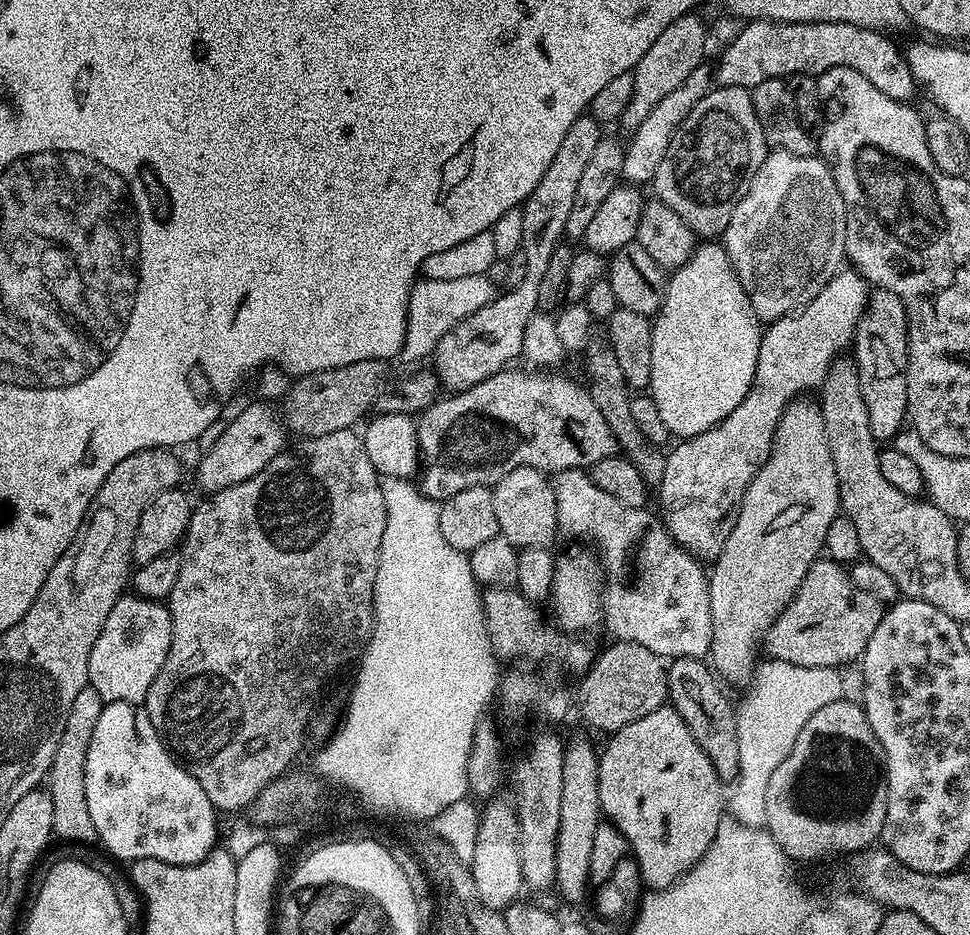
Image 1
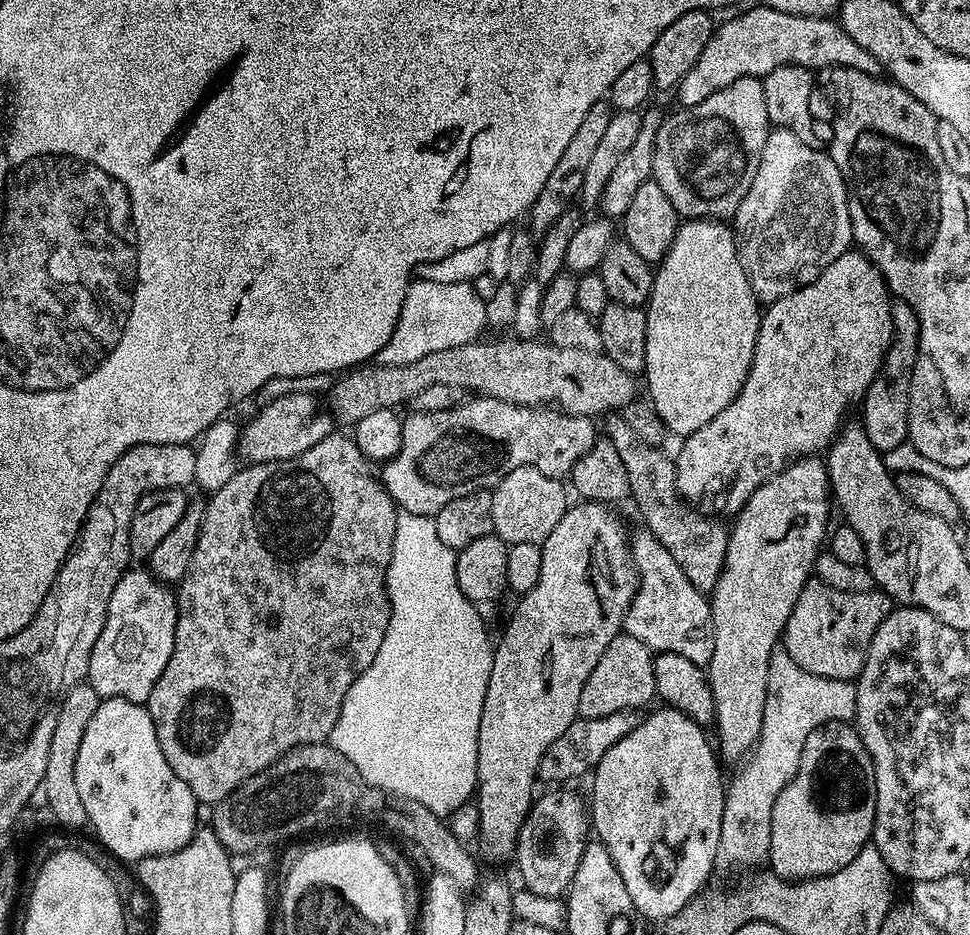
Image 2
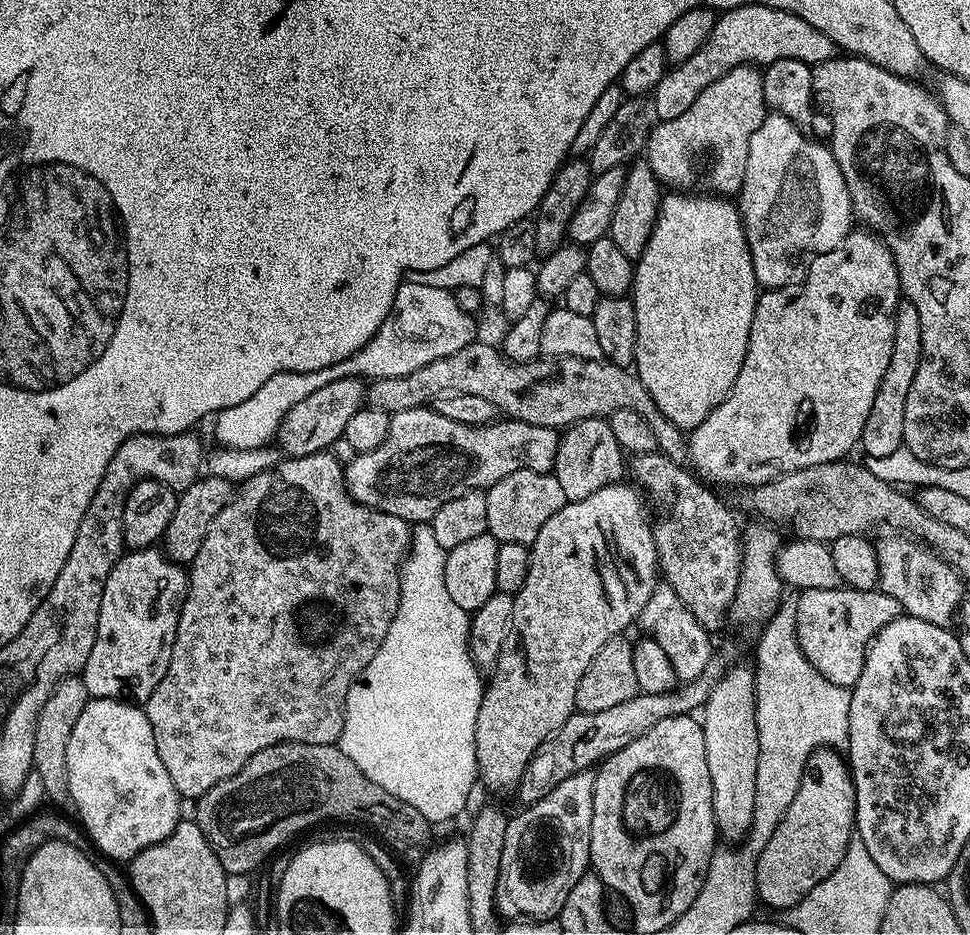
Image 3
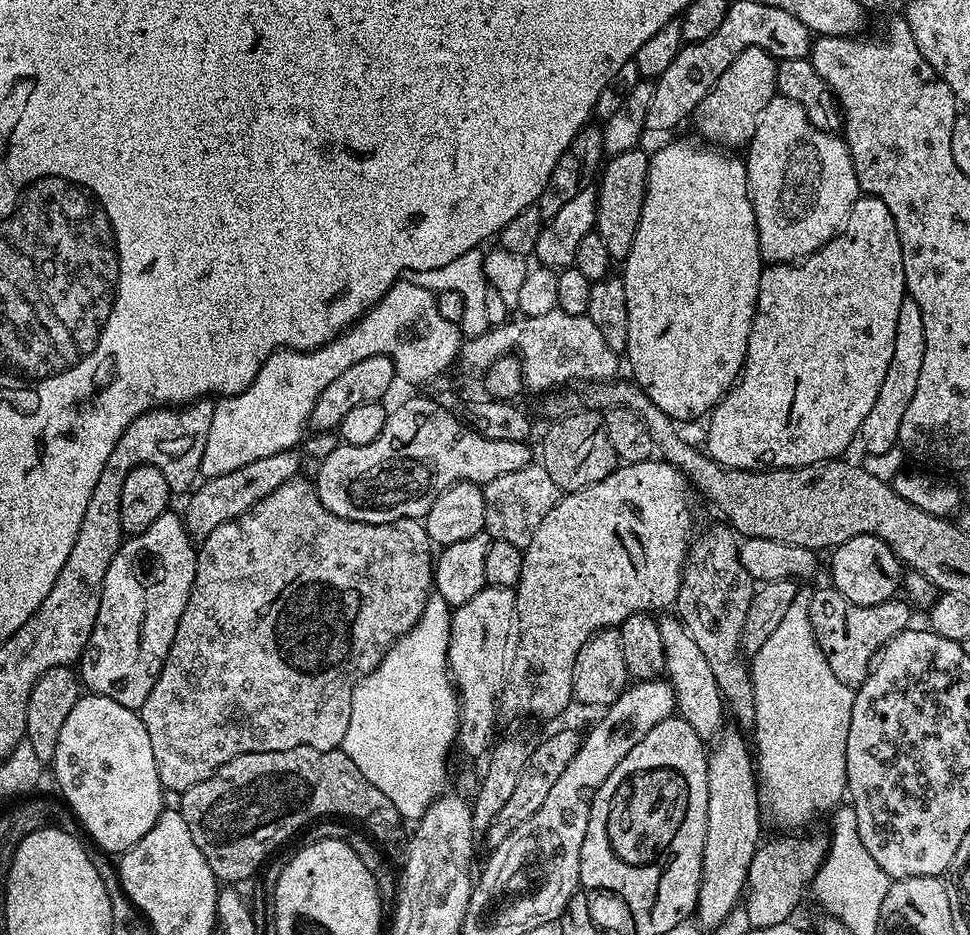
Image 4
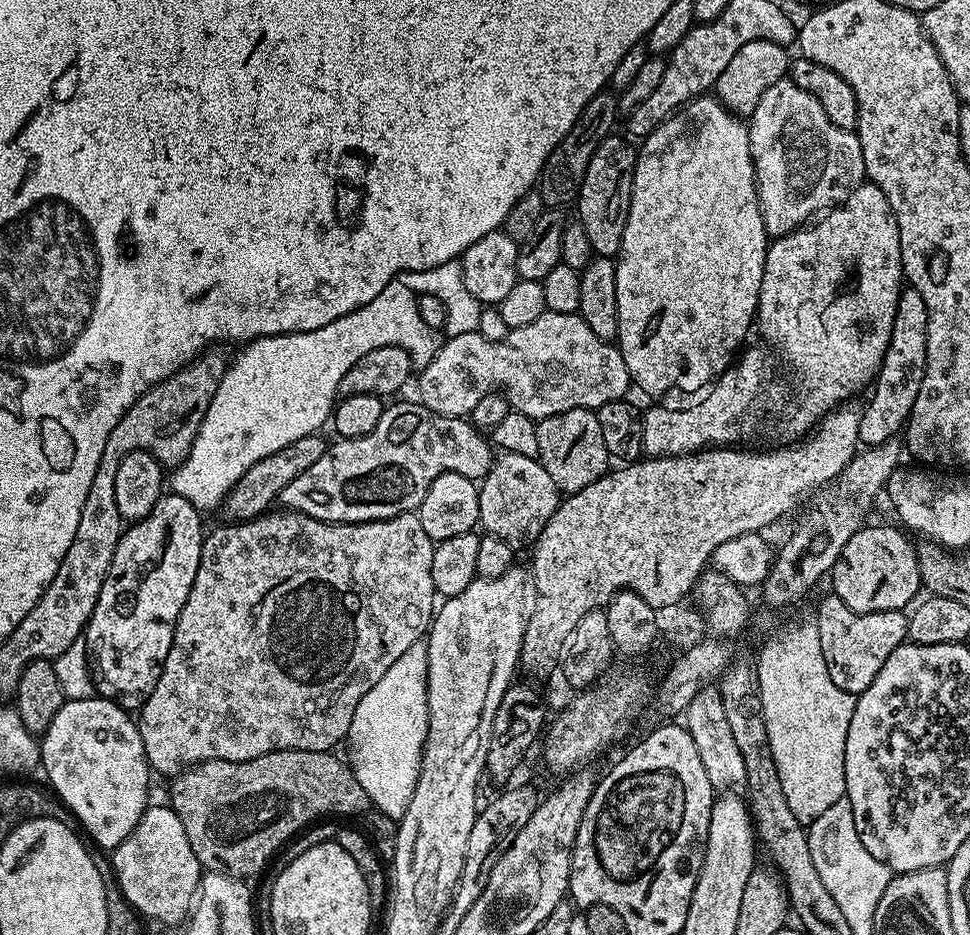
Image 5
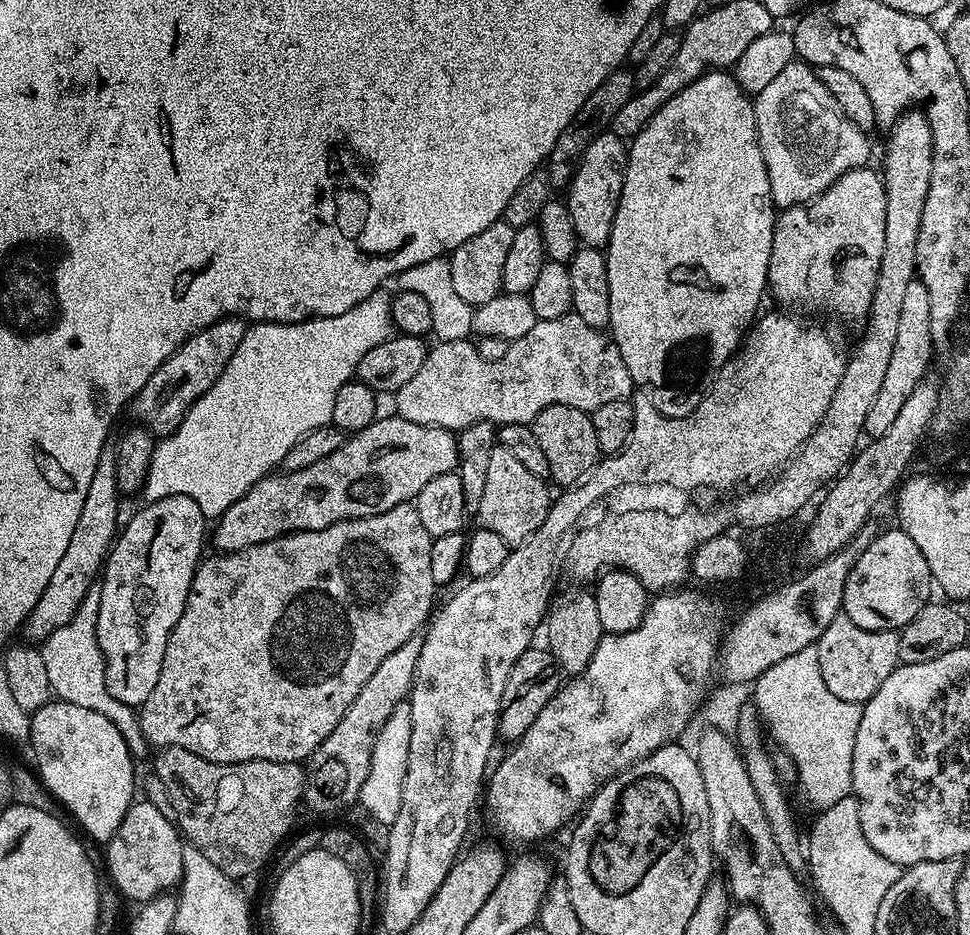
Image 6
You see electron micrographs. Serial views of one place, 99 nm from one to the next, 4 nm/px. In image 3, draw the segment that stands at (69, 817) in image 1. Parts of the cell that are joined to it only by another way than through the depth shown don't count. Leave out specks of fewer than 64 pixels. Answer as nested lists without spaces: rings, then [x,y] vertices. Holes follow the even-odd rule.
[[[79,675],[68,676],[54,686],[50,698],[46,698],[46,706],[42,706],[38,716],[32,766],[42,777],[45,797],[56,804],[65,803],[68,800],[66,746],[70,742],[70,730],[74,730],[74,722],[78,722],[78,714],[82,714],[82,710],[86,710],[89,699],[83,679]]]

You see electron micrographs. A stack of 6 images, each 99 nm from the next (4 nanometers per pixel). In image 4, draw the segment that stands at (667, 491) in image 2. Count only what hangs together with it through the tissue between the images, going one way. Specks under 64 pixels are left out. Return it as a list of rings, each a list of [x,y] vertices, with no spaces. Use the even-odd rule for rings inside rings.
[[[719,523],[713,526],[712,532],[704,532],[700,537],[697,535],[691,541],[684,562],[684,570],[680,573],[680,589],[676,595],[674,612],[684,629],[690,634],[690,638],[698,642],[702,654],[706,654],[706,662],[710,662],[710,670],[714,670],[716,685],[724,698],[731,719],[733,716],[741,724],[737,724],[741,729],[752,730],[756,726],[754,686],[749,665],[741,653],[740,639],[742,638],[742,626],[746,621],[746,612],[754,593],[754,579],[743,568],[743,562],[740,561],[741,545],[738,543],[737,533],[727,523]]]

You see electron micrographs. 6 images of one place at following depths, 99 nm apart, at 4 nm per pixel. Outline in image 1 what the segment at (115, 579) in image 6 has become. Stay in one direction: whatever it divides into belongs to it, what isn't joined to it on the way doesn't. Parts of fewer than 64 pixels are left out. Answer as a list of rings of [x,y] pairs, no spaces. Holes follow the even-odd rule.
[[[125,594],[114,602],[114,610],[106,617],[106,626],[102,626],[102,634],[98,634],[98,642],[90,650],[88,663],[88,682],[91,688],[107,703],[126,702],[143,705],[148,696],[154,678],[158,678],[158,670],[166,662],[166,654],[172,641],[172,619],[167,607],[161,601],[147,600],[135,594]]]

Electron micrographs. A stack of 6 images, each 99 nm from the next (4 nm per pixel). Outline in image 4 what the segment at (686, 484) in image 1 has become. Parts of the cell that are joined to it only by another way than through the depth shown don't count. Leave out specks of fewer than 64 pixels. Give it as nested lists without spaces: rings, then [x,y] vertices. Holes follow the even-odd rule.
[[[867,194],[861,195],[854,202],[852,213],[839,236],[834,237],[826,246],[805,256],[799,262],[790,264],[774,264],[765,267],[760,274],[756,313],[752,319],[752,329],[748,339],[748,349],[744,359],[744,371],[739,380],[732,385],[723,400],[712,409],[707,417],[708,445],[706,451],[713,460],[717,460],[723,468],[737,468],[743,472],[767,472],[781,468],[805,468],[807,464],[823,464],[826,460],[834,460],[845,455],[844,451],[859,437],[862,422],[866,422],[866,414],[874,407],[878,399],[878,390],[882,390],[882,378],[886,378],[886,369],[890,366],[890,358],[894,355],[894,330],[898,326],[898,309],[902,306],[906,295],[904,286],[904,267],[902,266],[902,246],[898,238],[898,230],[894,226],[894,214],[878,198]]]

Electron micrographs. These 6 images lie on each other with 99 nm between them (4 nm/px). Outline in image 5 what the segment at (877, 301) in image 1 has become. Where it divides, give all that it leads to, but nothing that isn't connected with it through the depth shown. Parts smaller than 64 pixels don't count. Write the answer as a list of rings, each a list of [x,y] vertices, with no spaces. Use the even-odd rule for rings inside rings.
[[[910,286],[905,287],[898,298],[898,310],[894,310],[894,330],[890,334],[890,346],[886,350],[886,358],[877,374],[872,397],[868,405],[863,405],[860,417],[860,443],[864,446],[881,444],[887,440],[895,440],[905,429],[909,414],[914,410],[914,398],[918,398],[918,390],[922,390],[922,378],[926,374],[926,342],[928,341],[928,315],[926,302],[922,302],[922,294]]]

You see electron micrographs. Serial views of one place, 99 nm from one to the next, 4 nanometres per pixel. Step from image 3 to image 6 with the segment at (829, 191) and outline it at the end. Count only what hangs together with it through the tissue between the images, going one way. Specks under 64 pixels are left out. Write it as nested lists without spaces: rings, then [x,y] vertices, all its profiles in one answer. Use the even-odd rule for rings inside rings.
[[[793,62],[781,70],[770,81],[766,90],[755,93],[756,133],[762,150],[762,158],[766,162],[766,174],[770,178],[768,195],[777,209],[793,208],[796,204],[807,204],[808,201],[821,196],[842,174],[855,168],[863,168],[869,163],[868,155],[872,148],[868,145],[869,133],[858,130],[846,114],[842,114],[842,106],[834,102],[830,90],[822,86],[816,76],[816,68],[803,62]]]

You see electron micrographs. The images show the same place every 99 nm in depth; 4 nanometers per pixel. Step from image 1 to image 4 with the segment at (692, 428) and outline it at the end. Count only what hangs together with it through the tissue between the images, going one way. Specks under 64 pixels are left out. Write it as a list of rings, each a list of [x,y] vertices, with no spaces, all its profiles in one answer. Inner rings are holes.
[[[672,140],[665,148],[651,153],[648,161],[646,194],[642,202],[642,218],[638,218],[634,246],[630,246],[630,254],[622,261],[622,268],[624,268],[622,279],[626,290],[626,326],[628,327],[626,360],[632,363],[631,379],[648,395],[650,402],[658,406],[658,410],[662,410],[669,418],[677,422],[696,420],[699,416],[707,417],[731,390],[732,385],[739,380],[741,372],[744,371],[744,359],[748,349],[752,319],[756,313],[756,299],[762,271],[754,206],[751,198],[748,197],[748,169],[745,161],[741,157],[740,160],[736,157],[739,155],[729,154],[707,143],[692,140]]]

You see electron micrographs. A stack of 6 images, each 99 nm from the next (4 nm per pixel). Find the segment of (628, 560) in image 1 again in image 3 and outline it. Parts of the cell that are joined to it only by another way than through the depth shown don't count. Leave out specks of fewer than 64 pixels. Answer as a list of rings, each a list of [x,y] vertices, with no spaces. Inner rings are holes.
[[[667,582],[661,583],[654,590],[654,594],[650,594],[650,602],[646,602],[638,624],[648,631],[645,632],[647,639],[658,642],[658,646],[666,650],[670,662],[674,662],[674,670],[679,681],[696,680],[705,669],[706,662],[710,661],[714,651],[713,637],[707,628],[700,625],[698,618],[694,618],[694,614],[686,608],[682,598],[678,598],[678,594]]]

